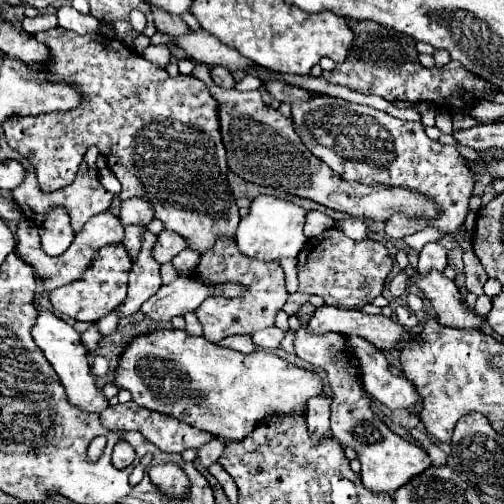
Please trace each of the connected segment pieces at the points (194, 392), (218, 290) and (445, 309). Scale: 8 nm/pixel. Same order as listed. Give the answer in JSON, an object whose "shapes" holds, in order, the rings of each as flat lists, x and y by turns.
{"shapes":[[[174,328,134,336,118,358,114,384,130,390,138,406,174,416,226,440,242,440,270,414,306,412,308,398,324,392,318,374,298,368,278,354,264,350,242,354]],[[178,276,174,282,162,286,150,300,142,304,142,312,152,320,172,320,174,316,194,312,210,296,240,298,246,286,236,282,204,284,196,276]],[[430,272,428,276,418,276,416,284,424,292,424,296,432,302,432,308,438,314,438,322,450,328,468,328,468,330,484,330,484,316,476,314,462,300,460,290,452,280,448,280,442,272]]]}

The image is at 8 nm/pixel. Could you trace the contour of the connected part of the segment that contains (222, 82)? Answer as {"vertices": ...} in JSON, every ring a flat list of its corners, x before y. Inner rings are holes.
{"vertices":[[214,66,214,68,210,70,210,74,212,74,212,80,214,80,218,86,222,86,222,88,230,88,230,82,234,82,230,70,224,70,224,66]]}

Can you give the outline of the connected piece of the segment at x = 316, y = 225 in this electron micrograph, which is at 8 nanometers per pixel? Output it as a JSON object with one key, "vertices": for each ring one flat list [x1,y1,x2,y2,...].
{"vertices":[[308,210,308,214,306,214,306,224,304,224,304,234,306,234,308,238,314,238,314,236,322,234,324,230,332,228,334,224,336,224,336,222,334,222,328,214,318,212,318,210]]}

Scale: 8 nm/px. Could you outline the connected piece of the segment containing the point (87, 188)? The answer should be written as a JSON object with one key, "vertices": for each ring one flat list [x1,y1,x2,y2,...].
{"vertices":[[95,146,87,150,84,160,82,160,82,164,80,164,80,168,78,168,78,172,76,172,76,178,74,178,74,182,72,182,70,186,64,186,64,188,60,188,60,190,56,190,56,192,48,192,48,194,42,192,42,198,40,198,40,200,28,200,28,198,26,198,26,200,24,200,26,218,28,218,30,222,34,222,36,226,42,226,48,210,52,210,52,208,56,208,56,206,62,206,62,208,68,212,68,216,70,216,72,230,74,230,74,232,80,232,80,230,84,228,84,224,86,224,92,216,108,210,108,206,110,206,110,202,112,202,112,194,108,194,108,190,100,184,100,180,92,180,92,178,96,176,99,178,99,171,96,167,99,154,100,151]]}

